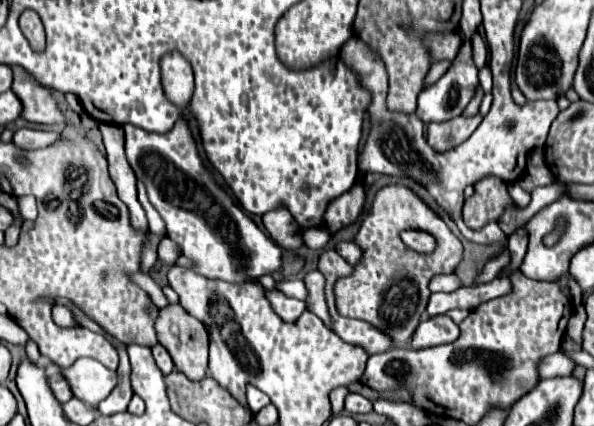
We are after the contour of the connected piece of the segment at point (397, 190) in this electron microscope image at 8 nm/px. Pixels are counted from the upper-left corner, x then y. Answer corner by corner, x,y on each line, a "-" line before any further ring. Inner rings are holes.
390,184
376,192
354,242
360,246
362,258
354,264
352,274
348,278
340,278
334,286
338,312
348,318
366,320
378,330
384,330
392,342
406,344
420,322
420,314
426,310
430,278
456,270
462,260
462,242
418,194
400,184
-
402,230
424,230
432,234
436,238
436,250
432,254
416,254
400,240

